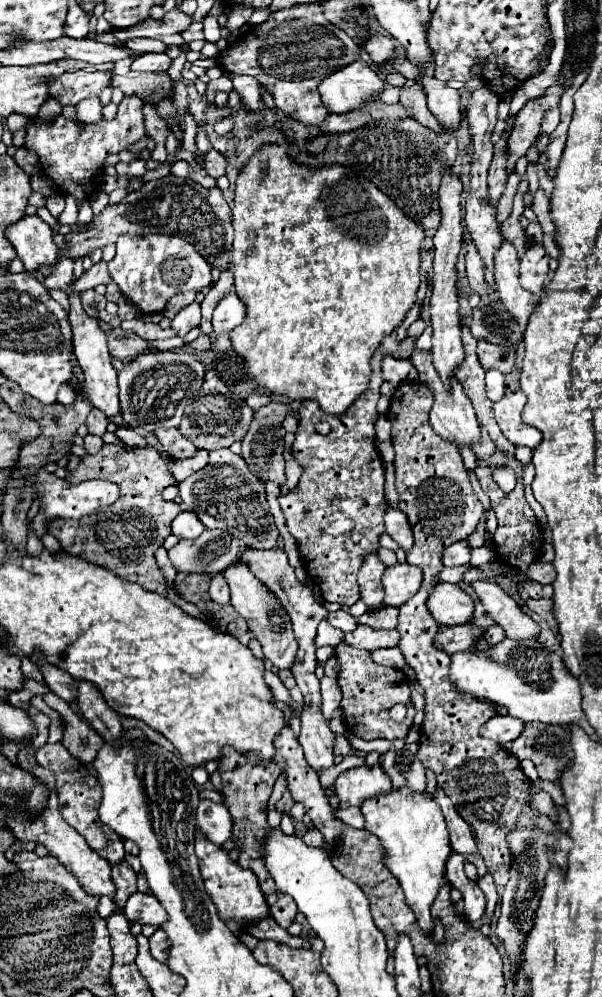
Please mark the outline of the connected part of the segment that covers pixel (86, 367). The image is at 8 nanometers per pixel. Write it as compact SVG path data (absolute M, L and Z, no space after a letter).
M72 281L66 287L68 299L70 299L70 325L72 325L72 333L74 333L74 353L78 359L78 365L84 371L84 395L88 397L88 401L100 409L102 413L106 413L106 417L118 417L120 415L120 401L118 401L118 391L116 391L116 369L110 363L110 353L108 353L108 341L106 341L106 333L100 329L98 319L92 319L90 315L86 315L84 307L82 307L82 299L80 293L74 289Z

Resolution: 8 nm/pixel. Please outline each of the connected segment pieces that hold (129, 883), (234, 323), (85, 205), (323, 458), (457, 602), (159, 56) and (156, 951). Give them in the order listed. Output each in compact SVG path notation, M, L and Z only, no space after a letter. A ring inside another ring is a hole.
M124 861L124 863L112 867L112 879L116 881L116 887L118 887L116 901L118 901L118 903L126 903L128 895L136 891L136 873L134 873L132 867Z
M230 291L214 309L212 317L212 335L210 341L216 341L220 335L230 333L244 321L244 303L238 299L234 291Z
M86 199L84 202L81 203L78 212L78 220L72 226L75 227L75 226L88 224L92 221L93 217L94 215L90 205L90 201L89 199Z
M376 351L372 355L370 385L344 415L326 415L314 401L306 401L298 409L300 427L294 441L294 459L302 465L304 473L298 489L278 497L278 501L286 527L298 543L308 577L318 583L322 597L330 603L354 605L360 599L356 573L366 555L378 553L378 537L384 533L384 511L388 503L384 497L384 465L374 437L380 385L382 353ZM320 421L330 423L332 431L328 435L316 431Z
M440 583L428 597L428 611L440 625L464 625L472 619L474 601L452 583Z
M144 53L132 63L132 71L168 71L172 59L166 53Z
M156 929L156 933L148 939L150 941L150 953L156 961L166 961L166 947L168 947L168 939L164 935L162 929Z

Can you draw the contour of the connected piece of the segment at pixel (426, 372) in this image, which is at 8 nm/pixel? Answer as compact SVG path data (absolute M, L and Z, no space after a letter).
M416 349L416 351L412 353L412 363L414 363L414 367L416 367L418 373L420 373L420 381L434 393L434 405L432 405L432 409L430 409L430 425L432 425L432 429L434 429L442 439L454 443L456 447L464 447L464 445L466 445L466 447L474 447L476 443L480 443L480 425L478 425L478 421L476 421L474 407L472 407L472 403L470 403L470 399L466 397L466 393L462 391L458 379L452 379L452 391L448 391L448 389L442 385L442 381L440 381L440 377L438 377L436 369L434 369L434 365L432 365L432 353L430 353L430 351L420 351L420 349Z

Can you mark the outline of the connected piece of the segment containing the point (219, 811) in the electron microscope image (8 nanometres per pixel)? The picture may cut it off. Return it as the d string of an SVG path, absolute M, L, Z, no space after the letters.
M202 799L196 813L196 825L210 843L222 845L224 835L230 835L232 817L224 809L224 805L216 805L210 799Z

